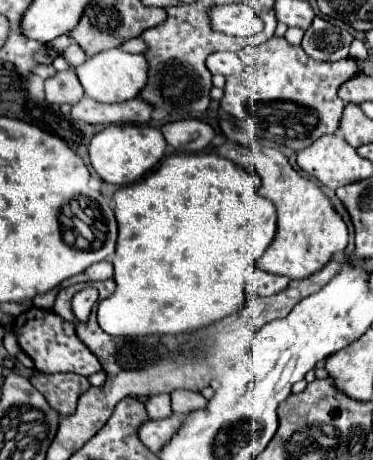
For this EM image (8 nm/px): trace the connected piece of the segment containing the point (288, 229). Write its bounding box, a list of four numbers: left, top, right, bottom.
[257,150,347,280]

